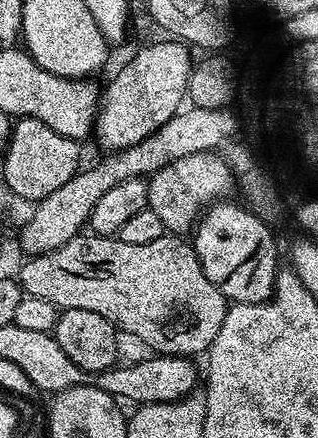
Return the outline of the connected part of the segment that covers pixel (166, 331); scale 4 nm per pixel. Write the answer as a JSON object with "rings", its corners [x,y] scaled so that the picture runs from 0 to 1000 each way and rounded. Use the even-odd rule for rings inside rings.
{"rings":[[[255,530],[167,575],[88,587],[53,623],[53,642],[75,674],[154,685],[189,710],[267,703],[308,712],[330,731],[358,735],[390,765],[415,763],[453,781],[475,797],[465,801],[491,811],[638,813],[682,776],[695,740],[708,740],[720,683],[645,630],[610,559],[563,543],[572,541],[519,539],[469,557],[393,557],[371,539]]]}

